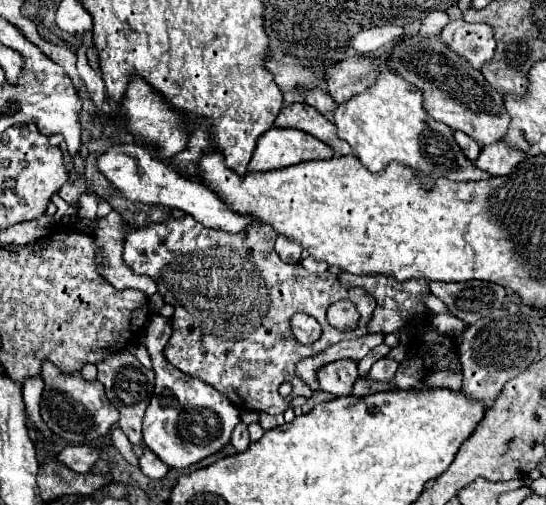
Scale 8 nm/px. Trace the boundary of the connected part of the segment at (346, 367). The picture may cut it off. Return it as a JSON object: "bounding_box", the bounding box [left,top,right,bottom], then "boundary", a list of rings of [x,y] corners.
{"bounding_box":[317,359,357,395],"boundary":[[[341,359],[323,365],[323,369],[317,371],[317,381],[323,391],[331,395],[349,395],[353,383],[357,381],[357,363],[351,359]]]}

